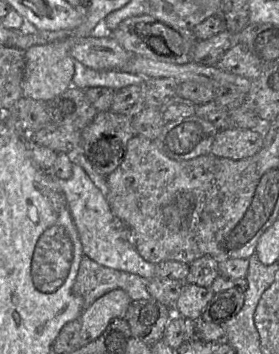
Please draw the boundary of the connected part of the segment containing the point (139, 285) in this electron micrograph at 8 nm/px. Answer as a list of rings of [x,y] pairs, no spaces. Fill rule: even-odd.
[[[83,255],[72,287],[73,293],[83,298],[83,310],[115,289],[124,290],[131,301],[152,298],[145,278],[102,266]]]

